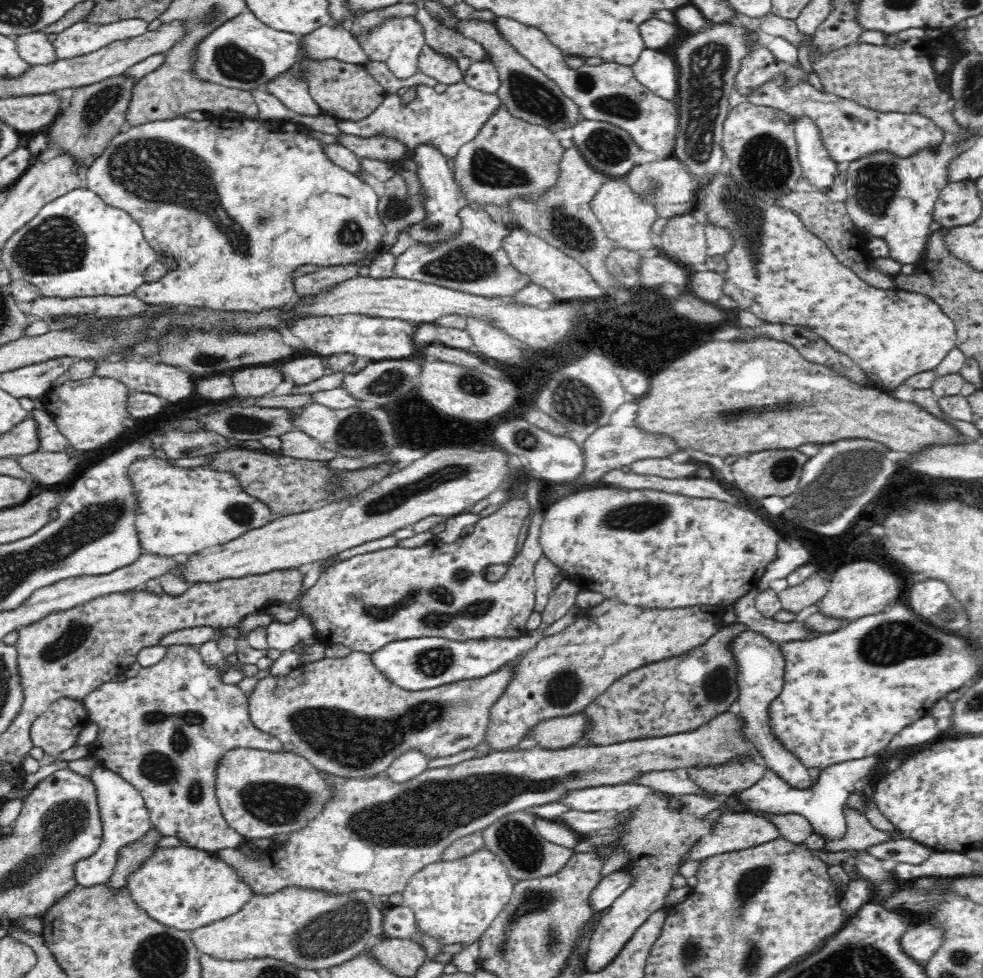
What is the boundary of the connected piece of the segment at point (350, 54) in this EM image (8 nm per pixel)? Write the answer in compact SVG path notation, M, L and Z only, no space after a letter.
M322 26L311 34L300 36L300 38L301 54L298 61L302 59L302 53L310 55L309 58L319 58L319 60L337 58L350 64L365 64L372 61L346 29Z

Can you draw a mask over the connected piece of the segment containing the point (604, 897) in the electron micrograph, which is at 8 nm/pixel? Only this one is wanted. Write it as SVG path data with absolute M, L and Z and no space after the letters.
M625 869L606 875L592 891L591 907L596 911L605 911L635 881L635 874Z

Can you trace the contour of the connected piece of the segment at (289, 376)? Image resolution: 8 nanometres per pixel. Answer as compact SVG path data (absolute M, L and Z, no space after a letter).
M322 356L294 358L285 364L279 364L279 368L282 380L292 380L295 386L314 382L327 374Z

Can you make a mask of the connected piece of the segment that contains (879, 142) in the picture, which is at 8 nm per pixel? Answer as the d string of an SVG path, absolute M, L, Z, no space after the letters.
M778 78L762 86L762 90L752 93L748 100L758 106L770 106L789 114L794 121L807 114L817 124L824 137L826 149L836 162L852 162L862 156L888 151L896 156L912 156L923 149L938 147L947 137L933 120L923 114L912 112L883 113L866 108L850 99L816 90L809 84L782 89L783 80Z

